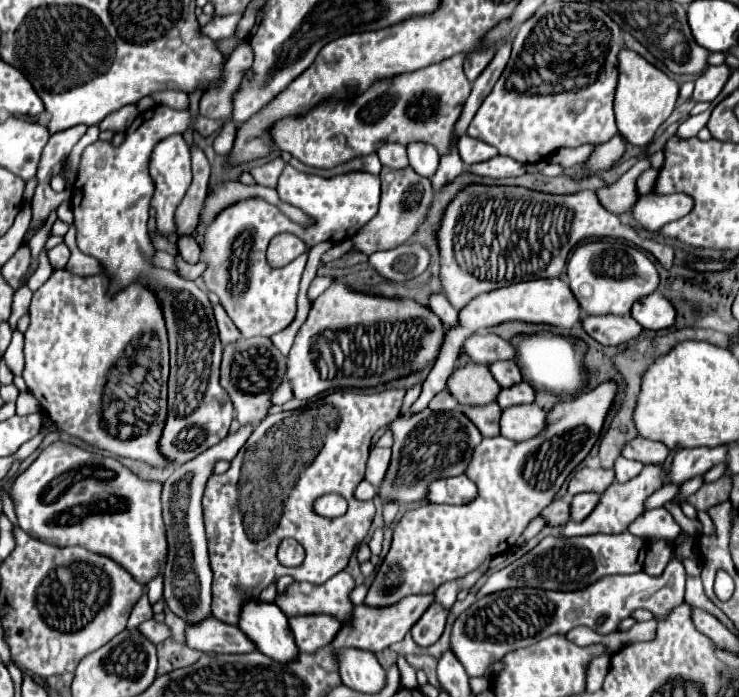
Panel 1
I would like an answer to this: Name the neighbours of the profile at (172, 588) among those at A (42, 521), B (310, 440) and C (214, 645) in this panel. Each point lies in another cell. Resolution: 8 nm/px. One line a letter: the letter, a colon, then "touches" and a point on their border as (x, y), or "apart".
A: touches (165, 528)
B: touches (207, 544)
C: touches (199, 620)

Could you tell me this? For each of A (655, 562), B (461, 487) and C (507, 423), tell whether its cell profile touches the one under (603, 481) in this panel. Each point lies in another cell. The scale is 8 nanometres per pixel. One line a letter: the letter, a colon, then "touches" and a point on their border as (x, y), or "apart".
A: apart
B: apart
C: apart

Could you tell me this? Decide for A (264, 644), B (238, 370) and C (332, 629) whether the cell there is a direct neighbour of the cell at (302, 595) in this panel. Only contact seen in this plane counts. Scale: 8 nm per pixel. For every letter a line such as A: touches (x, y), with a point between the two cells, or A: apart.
A: touches (281, 610)
B: apart
C: touches (319, 615)

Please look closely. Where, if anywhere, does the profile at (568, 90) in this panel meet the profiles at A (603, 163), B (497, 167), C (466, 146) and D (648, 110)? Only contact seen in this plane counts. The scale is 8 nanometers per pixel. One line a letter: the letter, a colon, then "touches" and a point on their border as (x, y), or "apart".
A: touches (607, 140)
B: touches (512, 158)
C: touches (484, 142)
D: touches (614, 101)

